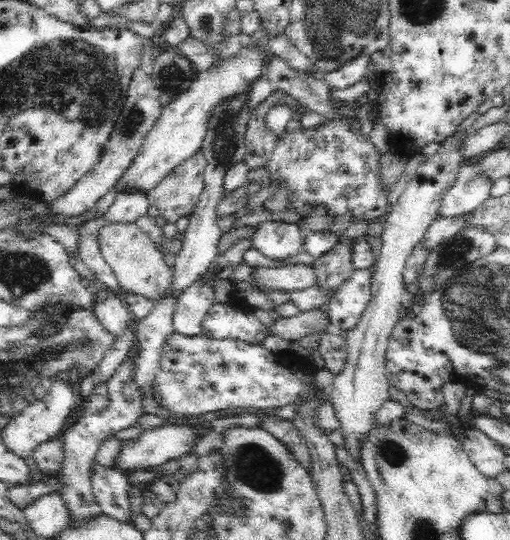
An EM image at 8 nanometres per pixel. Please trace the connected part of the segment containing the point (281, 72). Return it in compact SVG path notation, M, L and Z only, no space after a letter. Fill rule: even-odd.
M276 56L271 58L269 70L267 79L274 89L285 92L304 109L314 110L326 120L347 120L336 114L328 85L324 80L292 70L286 62Z

